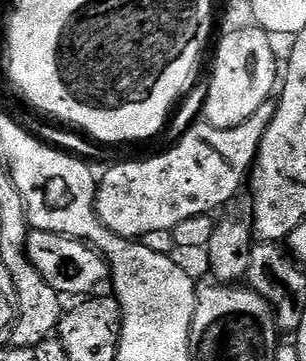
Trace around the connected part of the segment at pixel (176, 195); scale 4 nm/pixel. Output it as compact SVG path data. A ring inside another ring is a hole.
M274 99L266 100L261 106L257 106L257 114L253 114L253 118L241 122L241 126L237 126L236 128L218 128L212 124L200 122L200 124L193 125L192 128L180 138L179 145L177 145L176 148L171 148L168 152L161 153L160 156L151 156L148 160L131 160L128 164L119 164L116 168L109 169L98 181L95 194L95 213L99 215L99 221L109 230L113 230L113 234L124 236L127 240L135 240L150 232L169 232L172 228L177 226L177 222L185 222L185 218L197 218L198 216L214 213L216 211L214 208L219 208L222 204L229 203L230 200L238 194L239 187L241 187L242 184L244 187L245 181L248 179L249 173L254 165L255 156L259 152L261 138L269 126L269 122L273 122L273 118L275 117L275 105L276 101Z

